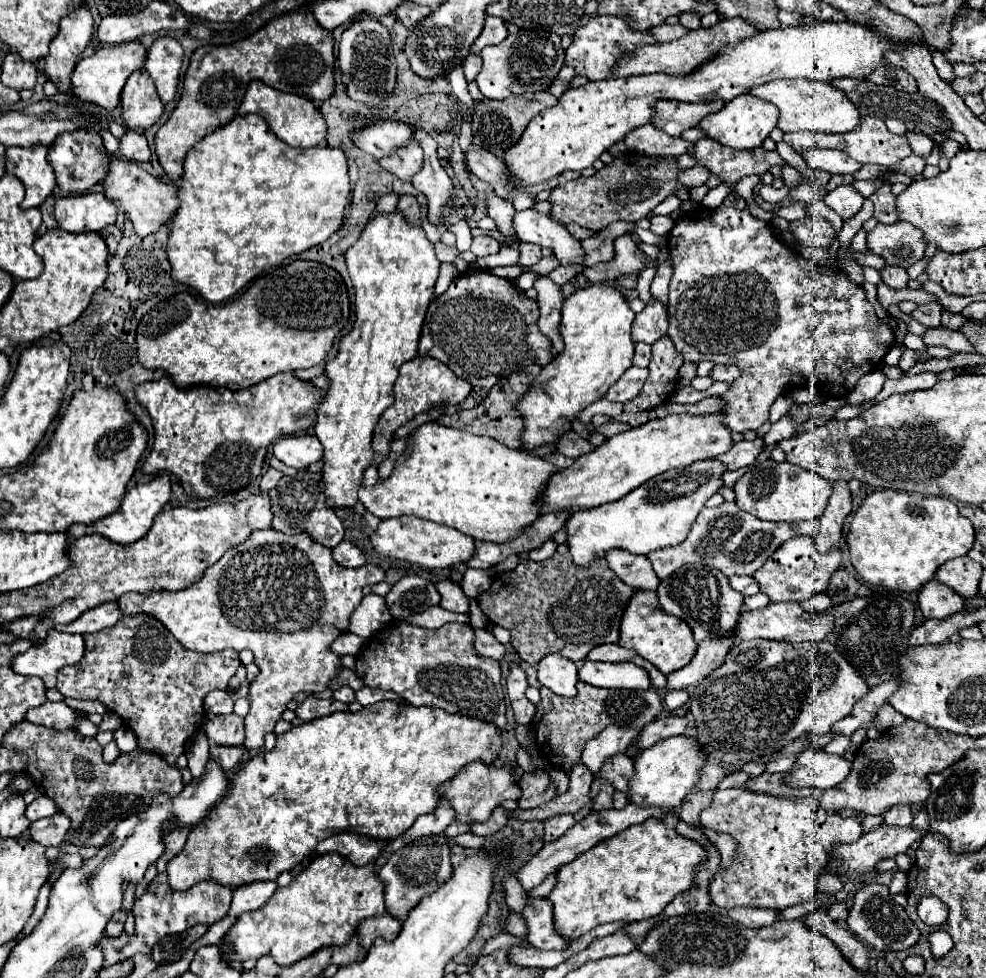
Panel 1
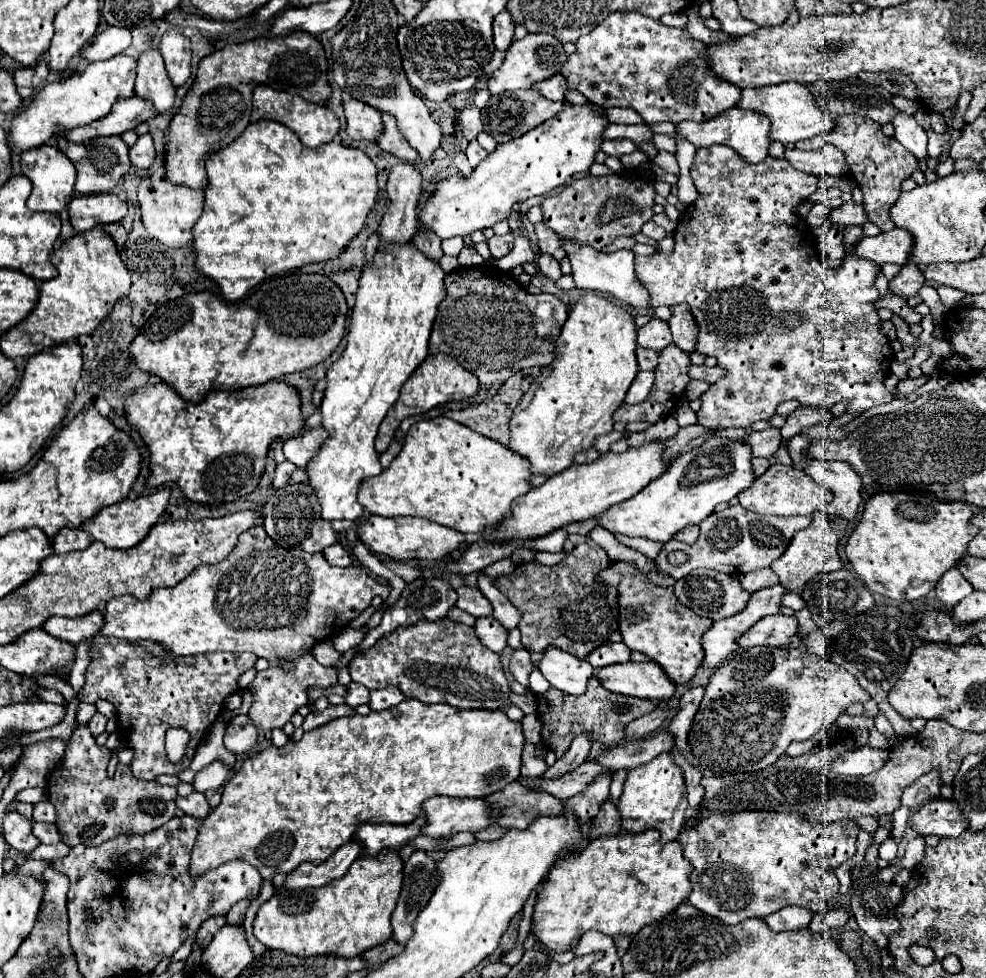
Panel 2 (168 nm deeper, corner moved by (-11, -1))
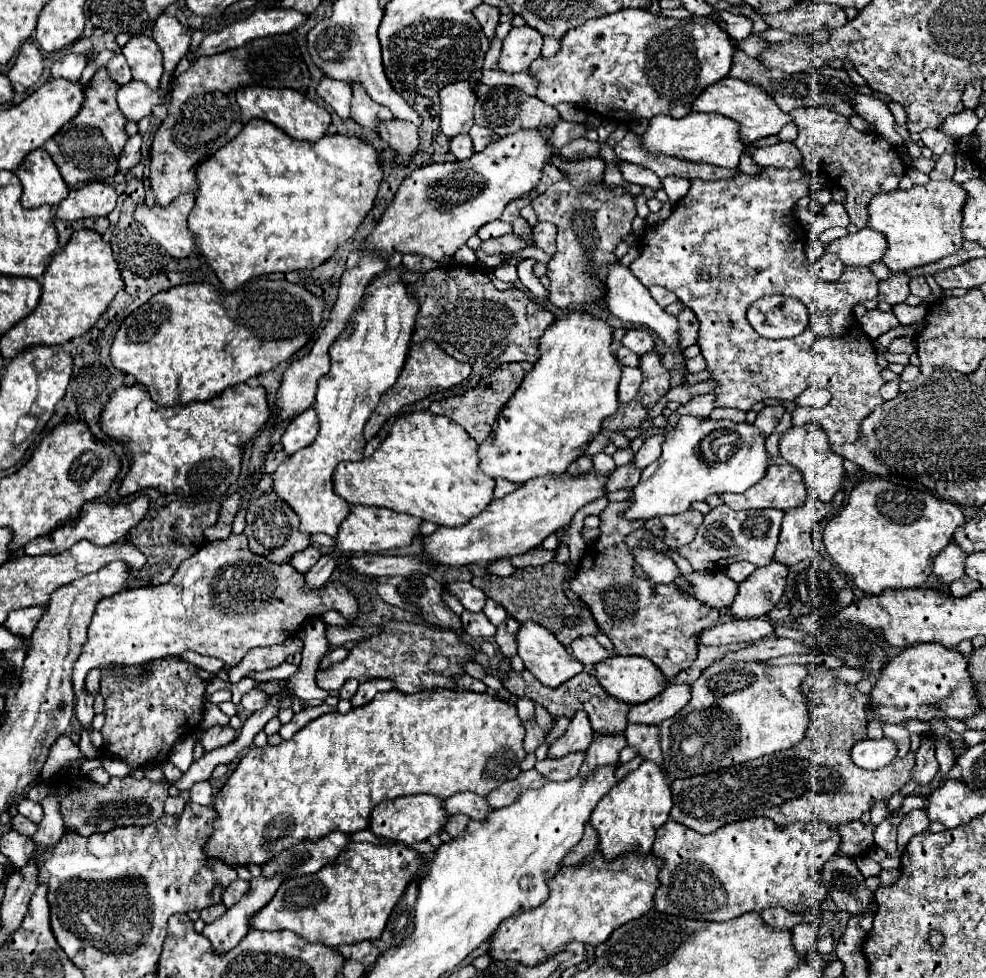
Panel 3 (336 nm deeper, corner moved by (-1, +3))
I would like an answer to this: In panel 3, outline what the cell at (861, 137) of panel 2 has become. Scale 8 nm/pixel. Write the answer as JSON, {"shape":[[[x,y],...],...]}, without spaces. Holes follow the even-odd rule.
{"shape":[[[819,106],[819,108],[797,108],[789,116],[793,118],[793,122],[797,124],[797,130],[799,130],[799,136],[793,144],[799,148],[799,152],[805,158],[803,160],[805,172],[809,172],[813,176],[827,176],[827,178],[835,180],[847,192],[843,206],[845,206],[851,222],[857,228],[865,228],[867,226],[867,204],[869,204],[869,200],[879,192],[897,190],[899,180],[905,174],[905,164],[903,164],[901,156],[897,154],[897,150],[883,136],[877,136],[873,132],[859,132],[849,124],[849,120],[845,116],[841,116],[829,108],[823,108],[823,106]]]}

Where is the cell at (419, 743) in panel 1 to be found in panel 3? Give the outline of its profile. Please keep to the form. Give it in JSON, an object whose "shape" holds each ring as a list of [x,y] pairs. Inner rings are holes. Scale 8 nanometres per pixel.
{"shape":[[[435,688],[435,690],[421,690],[417,694],[403,694],[399,690],[389,690],[389,692],[379,692],[371,704],[351,708],[347,714],[331,712],[323,714],[315,720],[311,720],[305,728],[301,728],[289,742],[281,742],[279,746],[265,746],[265,748],[251,748],[247,754],[239,760],[235,772],[227,780],[227,784],[219,790],[213,808],[217,810],[217,820],[213,822],[213,840],[207,842],[205,852],[207,856],[217,856],[225,860],[229,866],[245,866],[245,864],[265,864],[269,858],[277,856],[283,848],[295,846],[303,840],[319,840],[327,836],[329,832],[341,830],[345,834],[353,834],[357,830],[365,830],[369,824],[369,816],[373,808],[387,800],[407,796],[407,794],[433,794],[439,798],[449,798],[457,792],[475,792],[479,796],[487,796],[491,790],[499,788],[505,780],[513,780],[519,776],[519,764],[525,758],[523,750],[523,738],[525,738],[525,726],[521,718],[517,716],[517,710],[511,702],[499,700],[487,692],[469,692],[469,690],[445,690],[445,688]]]}

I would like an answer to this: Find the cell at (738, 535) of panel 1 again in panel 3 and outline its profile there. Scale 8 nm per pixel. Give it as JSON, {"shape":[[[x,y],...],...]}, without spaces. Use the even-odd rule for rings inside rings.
{"shape":[[[721,504],[705,516],[693,542],[677,548],[675,552],[681,554],[685,560],[689,560],[693,570],[719,570],[719,568],[727,568],[737,560],[747,560],[755,566],[765,566],[773,560],[783,514],[785,514],[783,510],[775,510],[775,508],[735,512],[729,506]]]}

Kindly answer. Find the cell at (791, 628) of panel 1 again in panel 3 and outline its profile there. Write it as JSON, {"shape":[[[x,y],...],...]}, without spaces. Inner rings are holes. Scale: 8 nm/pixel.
{"shape":[[[747,618],[747,620],[729,620],[719,622],[713,628],[697,634],[697,642],[705,646],[725,646],[725,644],[739,644],[759,640],[763,636],[771,636],[773,626],[769,620],[763,618]]]}

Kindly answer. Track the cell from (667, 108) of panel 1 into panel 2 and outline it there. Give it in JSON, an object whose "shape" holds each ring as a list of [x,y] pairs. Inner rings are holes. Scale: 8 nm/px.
{"shape":[[[613,12],[593,32],[577,40],[575,54],[563,64],[561,74],[567,78],[569,90],[579,90],[589,102],[603,108],[629,106],[641,114],[647,124],[657,122],[685,122],[685,120],[711,120],[729,108],[735,108],[741,100],[741,88],[719,80],[707,70],[705,44],[693,40],[685,28],[671,28],[659,20],[651,20],[639,12]]]}

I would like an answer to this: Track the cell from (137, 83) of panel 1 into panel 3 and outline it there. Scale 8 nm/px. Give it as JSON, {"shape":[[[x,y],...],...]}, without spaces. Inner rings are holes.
{"shape":[[[137,34],[121,48],[121,52],[131,66],[133,78],[145,82],[149,88],[155,90],[163,74],[163,56],[157,48],[157,42],[151,40],[151,36],[147,34]]]}

